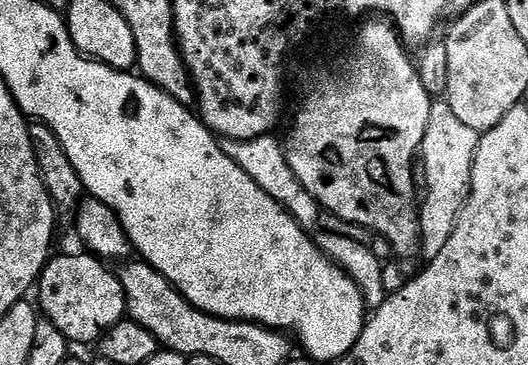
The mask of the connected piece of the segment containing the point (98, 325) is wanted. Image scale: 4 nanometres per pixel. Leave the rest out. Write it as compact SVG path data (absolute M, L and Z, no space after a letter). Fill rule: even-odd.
M76 252L69 253L66 257L50 256L48 263L45 264L45 270L41 272L35 286L35 294L37 293L35 301L44 320L55 323L55 327L59 327L59 331L63 331L63 335L71 343L77 344L78 341L81 345L92 346L107 330L115 327L115 323L126 320L125 296L123 295L120 276L114 270L112 273L109 270L112 268L106 262L99 257L94 257L92 253Z

